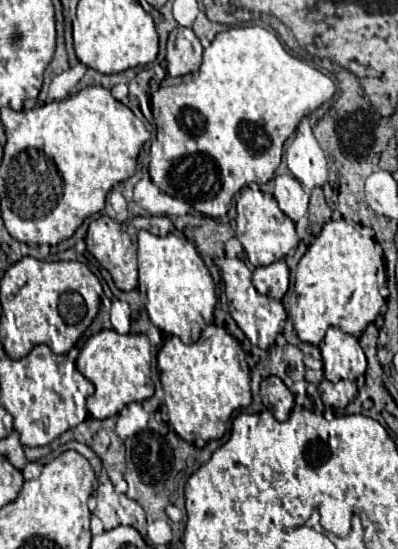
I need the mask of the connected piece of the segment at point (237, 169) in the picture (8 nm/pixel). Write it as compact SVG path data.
M232 27L220 31L208 49L196 73L162 83L178 83L153 91L139 99L148 122L156 125L156 143L150 149L150 179L168 195L186 201L208 217L224 217L234 193L250 183L268 183L282 159L284 141L296 131L302 117L332 99L336 87L332 79L308 63L292 57L278 37L264 27Z

